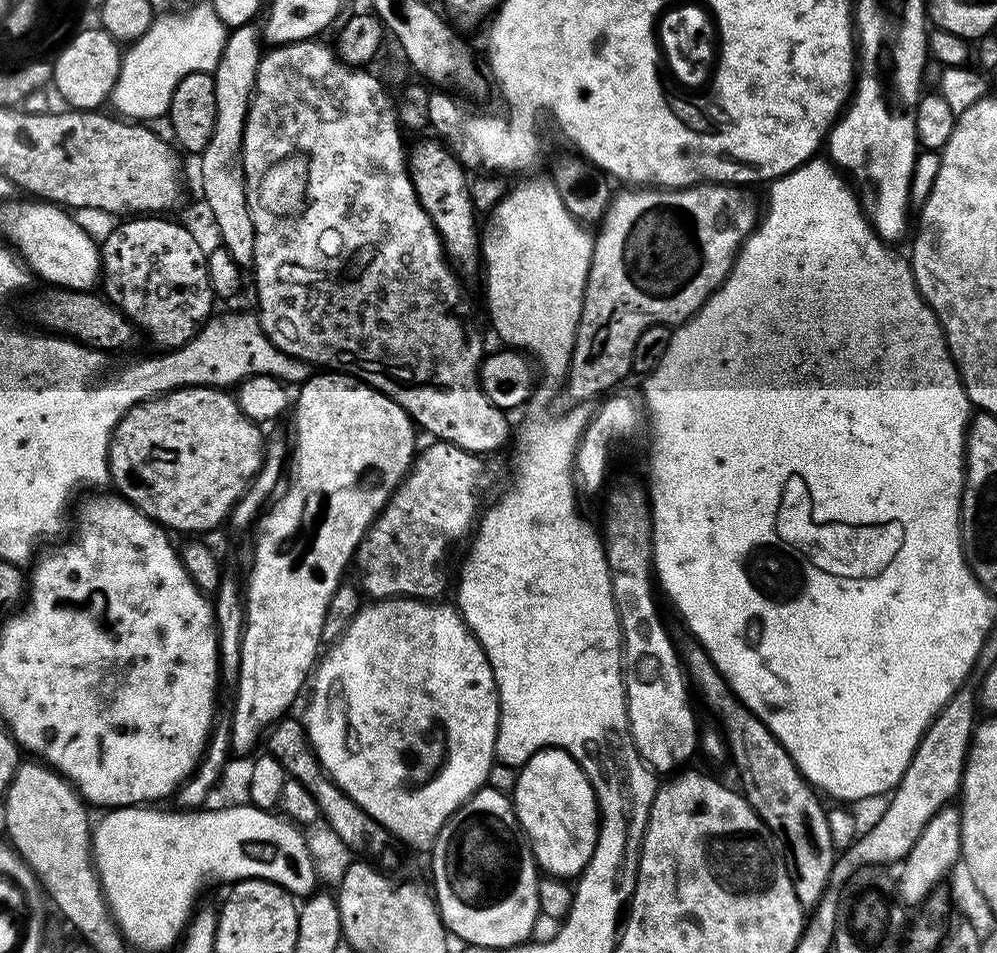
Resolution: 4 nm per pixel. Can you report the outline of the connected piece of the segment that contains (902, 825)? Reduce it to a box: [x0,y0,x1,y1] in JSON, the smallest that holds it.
[828,684,978,888]

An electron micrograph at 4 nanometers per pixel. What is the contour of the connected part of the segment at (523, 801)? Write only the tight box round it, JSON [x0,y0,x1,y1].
[510,748,598,878]

